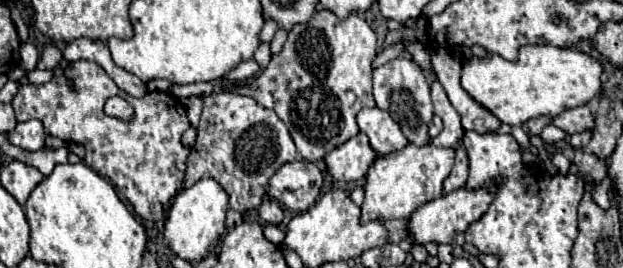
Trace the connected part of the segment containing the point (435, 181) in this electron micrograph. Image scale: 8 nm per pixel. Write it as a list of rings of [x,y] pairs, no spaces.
[[[408,144],[400,152],[378,156],[366,174],[364,202],[360,222],[408,218],[418,206],[442,196],[442,182],[454,164],[454,148],[436,148],[432,144]]]

